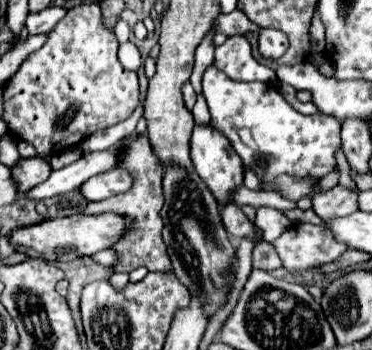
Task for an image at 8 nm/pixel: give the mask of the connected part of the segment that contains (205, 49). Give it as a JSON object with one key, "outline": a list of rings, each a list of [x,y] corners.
{"outline":[[[214,29],[210,31],[210,35],[206,35],[206,39],[198,45],[198,49],[196,49],[195,52],[194,67],[189,81],[197,94],[202,93],[201,83],[206,67],[210,67],[212,61],[214,61],[214,45],[212,45],[212,37],[214,37]]]}

